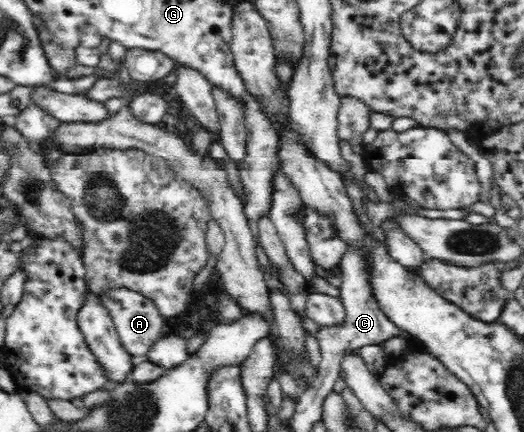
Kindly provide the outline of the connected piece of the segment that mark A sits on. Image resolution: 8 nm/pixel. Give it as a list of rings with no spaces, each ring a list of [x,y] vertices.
[[[108,289],[99,295],[104,307],[110,311],[122,347],[133,357],[144,356],[156,340],[166,334],[167,324],[164,317],[150,298],[130,289]]]

